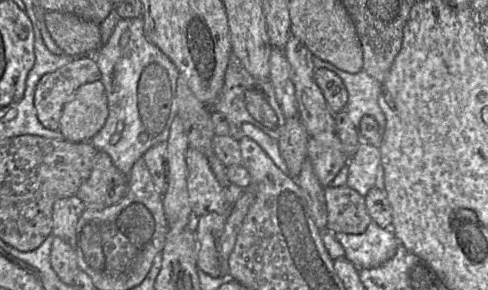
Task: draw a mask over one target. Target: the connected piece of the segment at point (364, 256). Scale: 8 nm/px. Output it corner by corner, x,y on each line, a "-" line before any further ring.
371,222
361,234
335,234
345,250
344,257
360,270
384,264
400,246
393,231

